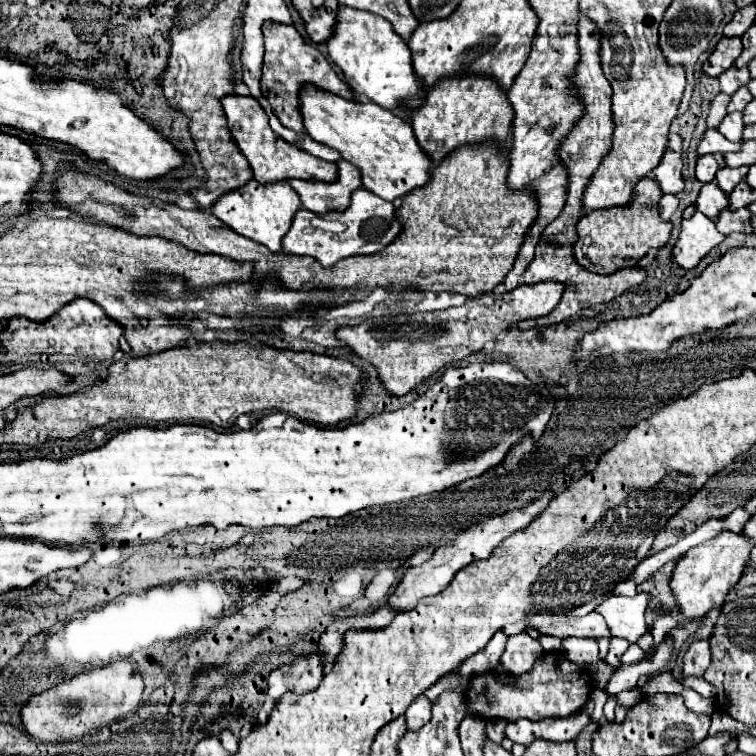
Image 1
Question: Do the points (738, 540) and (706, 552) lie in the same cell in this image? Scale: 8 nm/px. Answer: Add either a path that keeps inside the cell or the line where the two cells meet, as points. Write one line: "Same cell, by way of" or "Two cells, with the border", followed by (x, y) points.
Same cell, by way of (717, 545)

